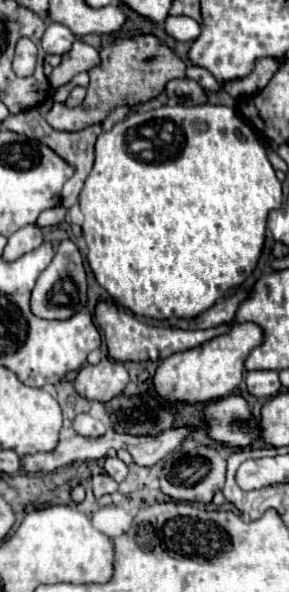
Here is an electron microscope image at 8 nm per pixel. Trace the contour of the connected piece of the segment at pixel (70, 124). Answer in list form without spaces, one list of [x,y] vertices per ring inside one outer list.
[[[136,36],[136,38],[118,38],[110,48],[100,52],[102,64],[92,68],[88,96],[76,108],[66,108],[64,104],[56,102],[54,108],[46,114],[46,122],[56,130],[82,130],[92,124],[102,124],[104,118],[118,106],[144,104],[150,98],[158,96],[166,82],[172,78],[186,76],[186,64],[156,36]]]

